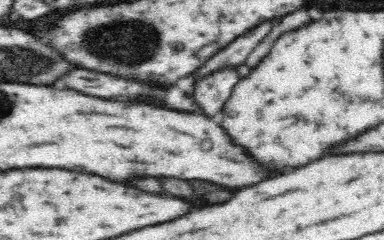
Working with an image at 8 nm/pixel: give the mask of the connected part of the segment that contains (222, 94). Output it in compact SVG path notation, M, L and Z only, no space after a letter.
M235 69L219 70L203 79L200 79L195 86L194 100L205 116L214 116L223 109L235 83L239 81L239 75Z

